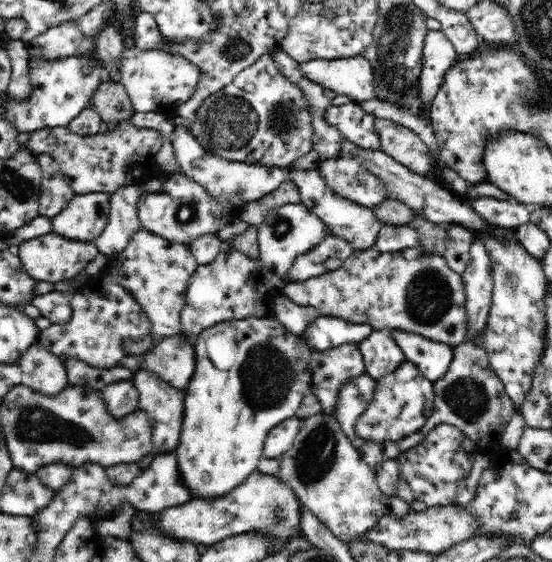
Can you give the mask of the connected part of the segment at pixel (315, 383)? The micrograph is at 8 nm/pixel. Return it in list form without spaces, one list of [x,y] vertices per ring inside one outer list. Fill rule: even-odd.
[[[355,343],[341,344],[326,352],[311,350],[310,391],[321,404],[321,412],[334,415],[338,392],[350,379],[366,369]]]

